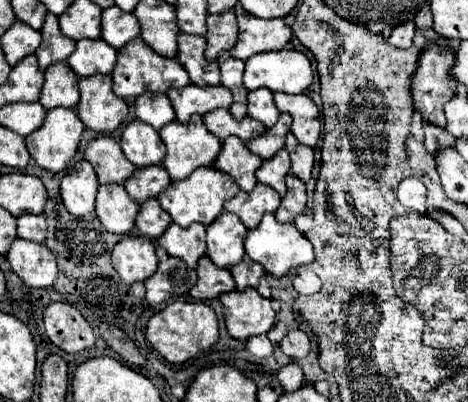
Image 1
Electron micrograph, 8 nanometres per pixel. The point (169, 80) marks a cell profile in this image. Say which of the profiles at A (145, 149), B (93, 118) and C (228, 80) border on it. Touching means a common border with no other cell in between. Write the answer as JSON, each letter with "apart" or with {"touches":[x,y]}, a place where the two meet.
{"A":"apart","B":{"touches":[113,90]},"C":"apart"}

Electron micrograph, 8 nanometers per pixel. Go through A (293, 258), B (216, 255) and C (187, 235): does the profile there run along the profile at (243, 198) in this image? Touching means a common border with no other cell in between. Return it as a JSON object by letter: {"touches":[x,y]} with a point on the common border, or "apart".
{"A":{"touches":[261,220]},"B":{"touches":[238,218]},"C":"apart"}

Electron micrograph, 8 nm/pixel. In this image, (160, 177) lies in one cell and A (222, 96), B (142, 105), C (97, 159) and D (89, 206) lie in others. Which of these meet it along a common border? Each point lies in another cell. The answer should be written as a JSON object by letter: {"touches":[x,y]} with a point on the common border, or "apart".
{"A":"apart","B":"apart","C":{"touches":[129,177]},"D":"apart"}

